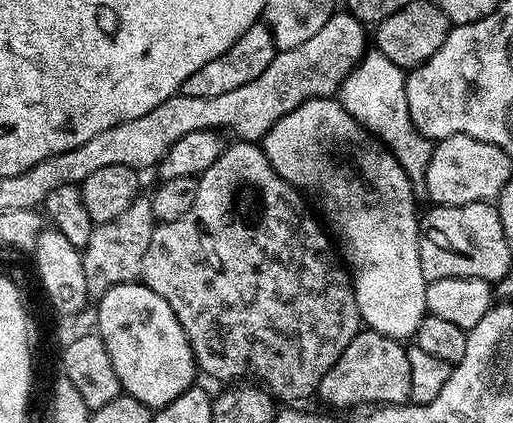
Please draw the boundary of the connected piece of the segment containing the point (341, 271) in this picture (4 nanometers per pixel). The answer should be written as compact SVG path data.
M235 140L227 144L220 159L216 159L216 163L212 163L212 167L208 167L208 171L204 171L198 178L196 200L192 202L191 209L173 223L155 224L152 240L148 242L148 251L144 251L140 278L141 284L156 291L156 295L160 295L160 299L164 299L168 307L172 307L176 319L180 319L180 327L184 327L184 335L192 347L194 360L201 372L203 369L214 381L226 381L222 383L238 383L243 379L253 379L265 386L279 402L284 401L282 403L302 403L305 397L313 398L320 387L320 379L324 379L324 375L332 371L336 359L344 355L344 347L348 347L348 343L352 343L352 339L363 328L362 316L354 294L354 283L347 266L340 260L319 218L317 216L314 218L306 210L306 204L308 205L307 198L275 171L261 144Z

